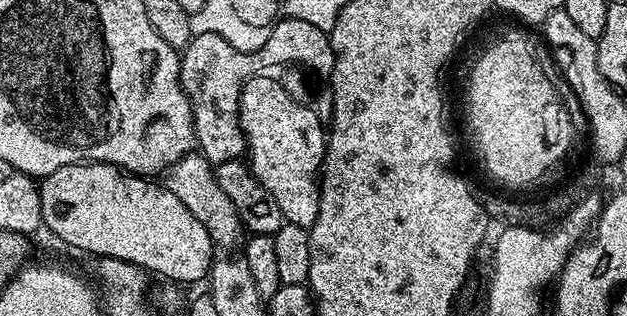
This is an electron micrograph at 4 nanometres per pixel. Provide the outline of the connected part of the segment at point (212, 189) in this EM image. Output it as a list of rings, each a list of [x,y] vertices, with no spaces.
[[[199,152],[185,154],[164,171],[162,184],[167,190],[174,192],[174,196],[178,196],[178,200],[182,200],[182,204],[186,204],[190,212],[194,212],[194,220],[198,220],[198,224],[206,228],[213,247],[220,249],[221,246],[224,249],[221,251],[228,252],[231,251],[228,250],[231,246],[241,245],[246,234],[244,225],[238,218],[238,212],[234,212],[234,204],[230,204],[226,192],[222,192],[212,163],[207,162],[203,154]]]

